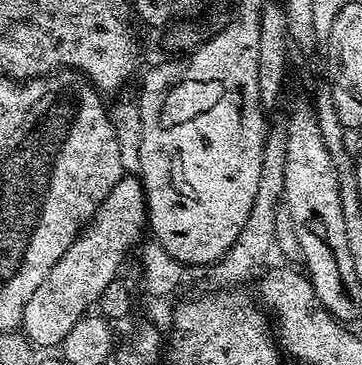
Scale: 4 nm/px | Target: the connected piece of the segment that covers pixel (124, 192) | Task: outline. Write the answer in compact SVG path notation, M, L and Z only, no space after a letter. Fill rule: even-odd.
M131 173L124 174L117 185L113 185L109 197L105 197L103 204L95 210L95 215L83 228L79 238L69 245L65 257L49 269L49 277L45 277L45 281L41 281L41 286L33 292L33 297L29 297L21 331L32 348L58 348L62 344L69 329L73 329L73 325L77 325L77 321L81 321L81 317L98 304L107 286L117 279L127 250L142 237L143 231L145 235L148 223L143 180Z

